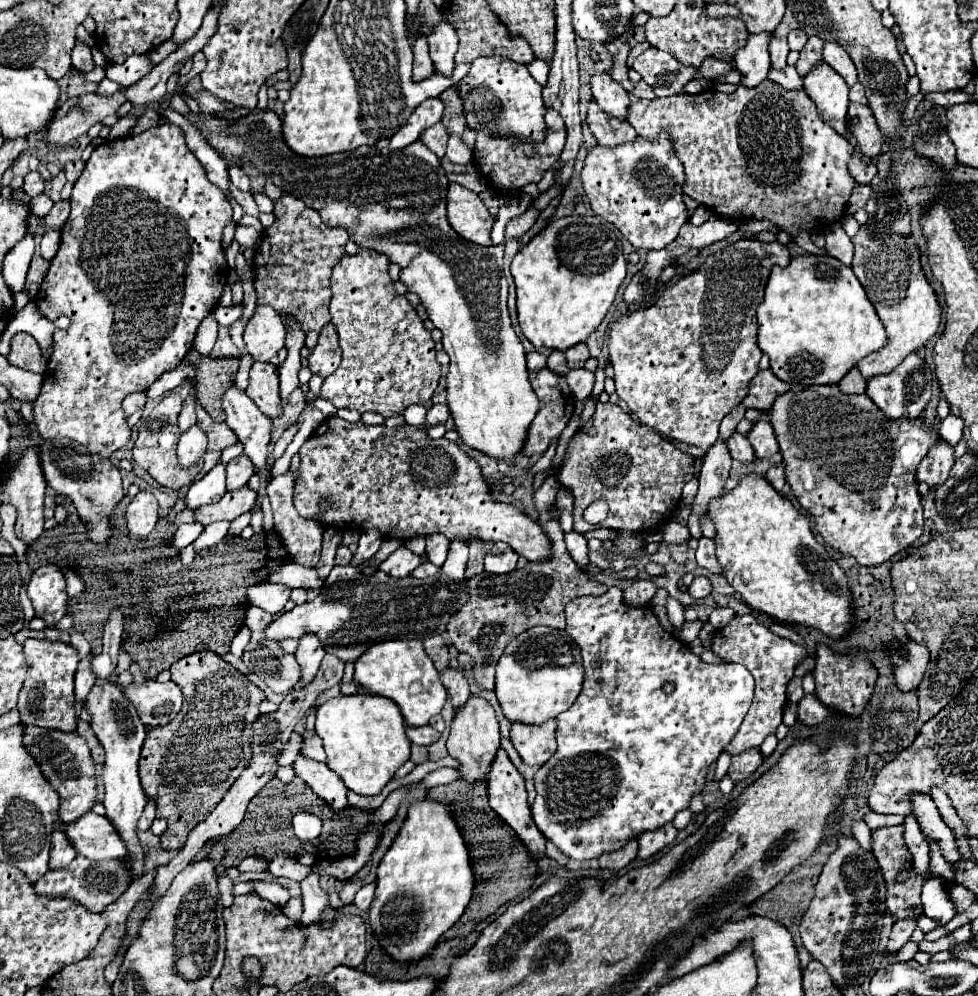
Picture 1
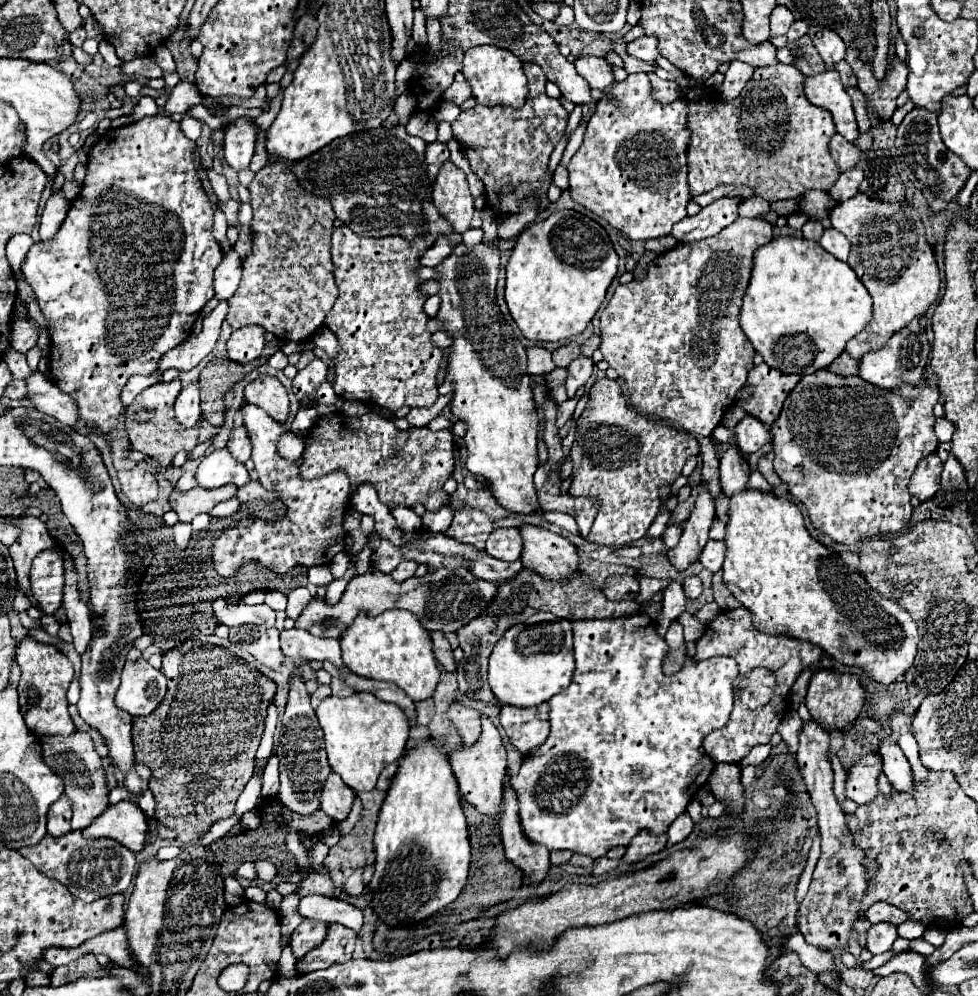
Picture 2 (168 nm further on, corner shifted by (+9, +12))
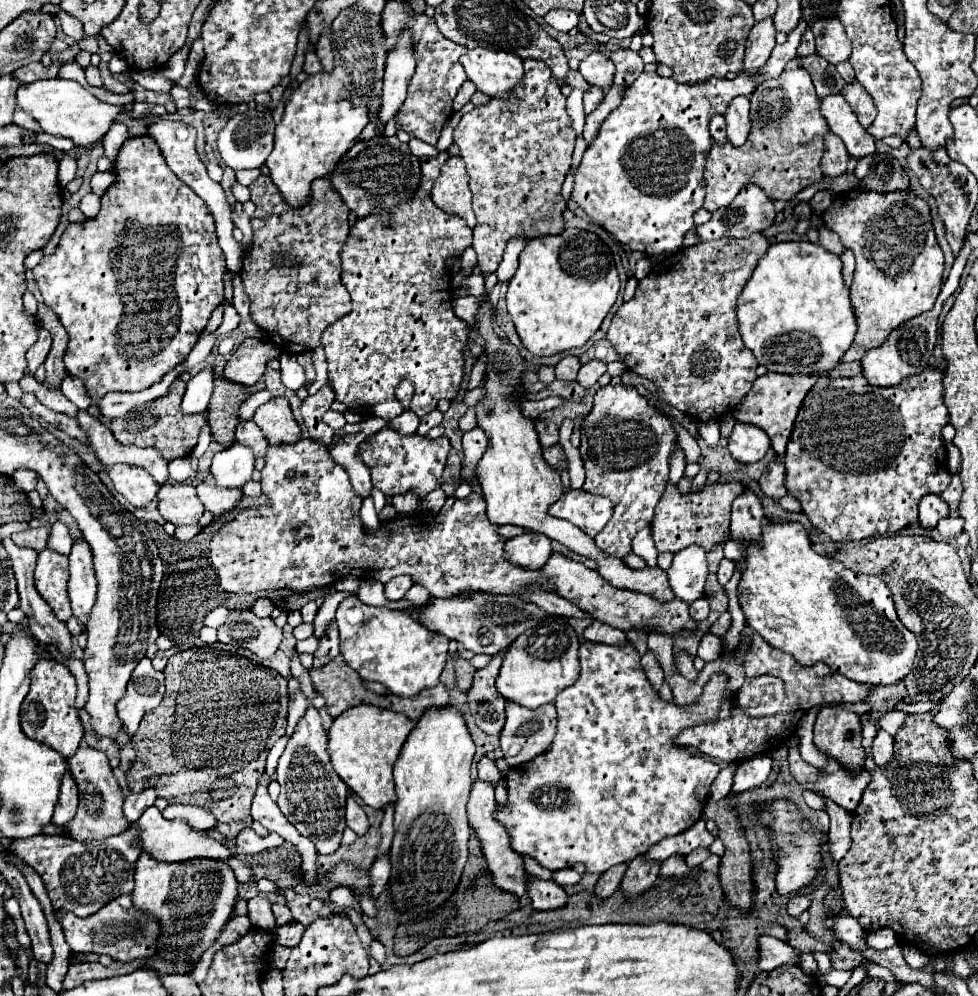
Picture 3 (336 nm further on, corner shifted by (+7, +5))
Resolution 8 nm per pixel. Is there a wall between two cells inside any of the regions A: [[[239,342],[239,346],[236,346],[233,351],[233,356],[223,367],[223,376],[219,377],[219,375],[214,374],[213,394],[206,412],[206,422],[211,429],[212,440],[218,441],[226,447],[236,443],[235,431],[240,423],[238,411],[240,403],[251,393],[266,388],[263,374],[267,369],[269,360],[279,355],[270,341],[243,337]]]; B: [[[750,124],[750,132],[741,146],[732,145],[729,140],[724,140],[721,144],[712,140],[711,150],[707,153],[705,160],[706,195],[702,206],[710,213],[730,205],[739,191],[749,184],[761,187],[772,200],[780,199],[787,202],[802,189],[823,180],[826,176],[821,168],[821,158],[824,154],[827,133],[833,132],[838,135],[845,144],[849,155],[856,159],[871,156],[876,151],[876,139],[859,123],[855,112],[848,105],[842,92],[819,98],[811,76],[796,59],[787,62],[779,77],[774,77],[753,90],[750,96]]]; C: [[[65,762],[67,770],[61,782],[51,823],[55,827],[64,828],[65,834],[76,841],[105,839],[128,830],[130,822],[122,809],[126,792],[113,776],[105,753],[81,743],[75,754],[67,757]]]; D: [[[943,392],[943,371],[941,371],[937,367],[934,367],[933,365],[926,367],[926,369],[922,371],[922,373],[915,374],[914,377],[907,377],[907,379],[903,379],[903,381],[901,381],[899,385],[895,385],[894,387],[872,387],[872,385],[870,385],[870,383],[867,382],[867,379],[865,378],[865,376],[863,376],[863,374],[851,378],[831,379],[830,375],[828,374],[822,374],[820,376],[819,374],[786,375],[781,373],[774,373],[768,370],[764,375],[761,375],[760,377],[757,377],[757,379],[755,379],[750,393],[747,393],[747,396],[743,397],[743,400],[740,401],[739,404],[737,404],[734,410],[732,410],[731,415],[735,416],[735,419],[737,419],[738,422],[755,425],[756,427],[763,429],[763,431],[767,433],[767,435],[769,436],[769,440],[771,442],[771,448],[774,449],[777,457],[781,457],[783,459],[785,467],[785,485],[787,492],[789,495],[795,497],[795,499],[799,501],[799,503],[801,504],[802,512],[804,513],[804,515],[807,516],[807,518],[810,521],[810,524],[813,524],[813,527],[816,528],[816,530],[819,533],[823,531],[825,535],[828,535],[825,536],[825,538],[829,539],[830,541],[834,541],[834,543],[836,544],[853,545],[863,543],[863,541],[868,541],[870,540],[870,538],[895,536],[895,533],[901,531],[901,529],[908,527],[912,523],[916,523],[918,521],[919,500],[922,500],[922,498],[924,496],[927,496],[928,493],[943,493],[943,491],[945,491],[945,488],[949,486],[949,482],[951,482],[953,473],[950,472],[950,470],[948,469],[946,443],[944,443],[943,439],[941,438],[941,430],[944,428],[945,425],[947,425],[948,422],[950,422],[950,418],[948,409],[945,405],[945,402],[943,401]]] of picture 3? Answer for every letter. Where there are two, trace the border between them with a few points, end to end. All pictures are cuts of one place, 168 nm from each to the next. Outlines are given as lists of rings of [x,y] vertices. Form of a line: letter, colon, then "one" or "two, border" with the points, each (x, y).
A: two, border (262, 376), (252, 385), (236, 383), (224, 376), (222, 377)
B: two, border (820, 98), (819, 112), (826, 120), (830, 131)
C: two, border (68, 769), (77, 789), (77, 807), (75, 814), (65, 828)
D: two, border (820, 376), (802, 399), (782, 458)

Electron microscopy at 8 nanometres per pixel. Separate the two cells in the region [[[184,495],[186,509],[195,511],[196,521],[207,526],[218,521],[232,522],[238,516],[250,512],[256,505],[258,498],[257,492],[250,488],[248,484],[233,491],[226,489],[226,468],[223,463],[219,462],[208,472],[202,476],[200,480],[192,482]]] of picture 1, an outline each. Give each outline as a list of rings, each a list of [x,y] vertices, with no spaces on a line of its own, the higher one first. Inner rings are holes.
[[[219,462],[200,480],[192,482],[183,494],[186,509],[197,511],[202,506],[218,502],[226,492],[226,468]]]
[[[248,484],[233,491],[227,491],[218,502],[202,506],[195,511],[196,521],[207,526],[218,521],[232,522],[238,516],[250,512],[256,505],[257,492]]]

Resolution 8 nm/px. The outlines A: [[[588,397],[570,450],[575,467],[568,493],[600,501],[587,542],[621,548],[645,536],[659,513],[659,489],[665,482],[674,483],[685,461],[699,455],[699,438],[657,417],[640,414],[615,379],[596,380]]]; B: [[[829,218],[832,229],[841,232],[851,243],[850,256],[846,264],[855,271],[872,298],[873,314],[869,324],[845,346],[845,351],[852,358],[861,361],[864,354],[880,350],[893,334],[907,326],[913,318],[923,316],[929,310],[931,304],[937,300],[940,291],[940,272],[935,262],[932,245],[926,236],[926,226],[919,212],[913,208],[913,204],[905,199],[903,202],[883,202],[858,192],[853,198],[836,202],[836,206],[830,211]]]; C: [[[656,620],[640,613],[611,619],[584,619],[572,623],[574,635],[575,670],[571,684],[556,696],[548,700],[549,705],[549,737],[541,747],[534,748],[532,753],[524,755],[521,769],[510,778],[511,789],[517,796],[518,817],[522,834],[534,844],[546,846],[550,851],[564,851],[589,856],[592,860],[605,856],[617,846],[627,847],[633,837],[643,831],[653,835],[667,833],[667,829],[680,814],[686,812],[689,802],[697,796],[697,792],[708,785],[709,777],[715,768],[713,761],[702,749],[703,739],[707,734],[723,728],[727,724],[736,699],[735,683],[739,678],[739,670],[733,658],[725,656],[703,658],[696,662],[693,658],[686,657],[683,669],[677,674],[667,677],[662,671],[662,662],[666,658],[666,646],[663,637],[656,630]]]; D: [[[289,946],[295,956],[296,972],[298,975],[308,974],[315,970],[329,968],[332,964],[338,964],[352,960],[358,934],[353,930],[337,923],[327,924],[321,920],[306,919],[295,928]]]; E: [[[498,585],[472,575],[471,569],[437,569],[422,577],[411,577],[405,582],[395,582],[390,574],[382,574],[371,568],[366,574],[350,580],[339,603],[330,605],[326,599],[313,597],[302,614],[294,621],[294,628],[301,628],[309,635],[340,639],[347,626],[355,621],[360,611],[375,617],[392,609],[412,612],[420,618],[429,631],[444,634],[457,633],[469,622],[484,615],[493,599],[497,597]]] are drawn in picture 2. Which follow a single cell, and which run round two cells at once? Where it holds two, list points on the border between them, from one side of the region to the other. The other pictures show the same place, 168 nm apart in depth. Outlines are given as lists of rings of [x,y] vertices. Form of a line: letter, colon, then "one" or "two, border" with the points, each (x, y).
A: one
B: one
C: one
D: two, border (328, 925), (322, 943), (311, 949), (298, 961)
E: one

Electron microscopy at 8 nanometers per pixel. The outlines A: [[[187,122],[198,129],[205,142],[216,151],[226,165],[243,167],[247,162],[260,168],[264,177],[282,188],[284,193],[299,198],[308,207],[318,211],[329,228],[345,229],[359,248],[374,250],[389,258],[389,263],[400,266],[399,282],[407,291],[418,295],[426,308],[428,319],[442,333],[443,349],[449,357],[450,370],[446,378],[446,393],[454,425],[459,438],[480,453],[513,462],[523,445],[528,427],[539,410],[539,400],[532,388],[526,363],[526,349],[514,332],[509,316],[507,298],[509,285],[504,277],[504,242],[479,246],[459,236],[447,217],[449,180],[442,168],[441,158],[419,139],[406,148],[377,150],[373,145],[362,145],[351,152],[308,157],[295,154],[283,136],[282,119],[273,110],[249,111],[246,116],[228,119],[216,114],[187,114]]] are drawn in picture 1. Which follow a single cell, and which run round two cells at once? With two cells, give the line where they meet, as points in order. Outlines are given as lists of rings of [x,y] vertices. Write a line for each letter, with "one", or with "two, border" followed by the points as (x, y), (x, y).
A: one

